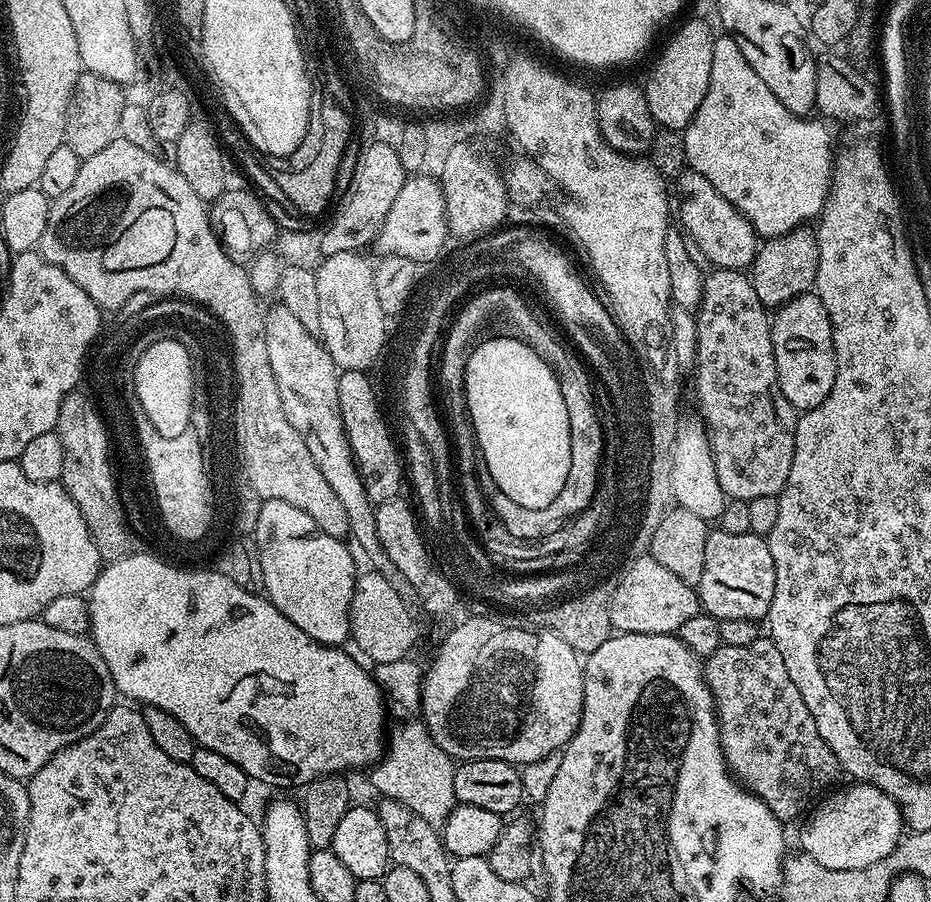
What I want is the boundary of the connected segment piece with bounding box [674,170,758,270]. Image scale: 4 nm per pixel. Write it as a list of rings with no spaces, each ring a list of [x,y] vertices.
[[[685,170],[680,173],[674,187],[680,191],[680,220],[684,223],[683,231],[698,242],[710,264],[717,268],[751,269],[758,247],[758,237],[752,223],[734,205],[726,202],[726,198],[722,198],[722,194],[718,194],[718,190],[714,190],[714,186],[710,186],[710,182],[702,178],[702,174]]]

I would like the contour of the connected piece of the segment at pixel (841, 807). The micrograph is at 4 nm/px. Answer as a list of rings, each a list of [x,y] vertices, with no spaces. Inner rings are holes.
[[[854,782],[850,787],[825,795],[809,813],[800,836],[801,849],[822,866],[830,870],[862,869],[873,862],[884,860],[899,844],[903,832],[903,816],[900,805],[873,784]]]

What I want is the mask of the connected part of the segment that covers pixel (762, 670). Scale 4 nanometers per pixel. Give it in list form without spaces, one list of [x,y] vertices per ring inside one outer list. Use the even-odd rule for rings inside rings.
[[[771,638],[758,639],[751,646],[722,646],[703,661],[702,667],[704,681],[708,683],[716,702],[720,748],[728,762],[728,771],[748,791],[766,802],[766,806],[781,822],[789,822],[799,812],[807,813],[813,801],[825,791],[823,788],[834,783],[842,769],[834,750],[830,750],[822,734],[818,734],[818,726],[814,726],[814,718],[810,710],[806,710],[802,694],[798,694],[798,686],[794,686],[790,674],[786,674],[786,662],[782,662],[778,646],[774,646]]]

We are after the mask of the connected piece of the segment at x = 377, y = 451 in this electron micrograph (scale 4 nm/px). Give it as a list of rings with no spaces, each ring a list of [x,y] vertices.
[[[341,371],[338,376],[338,402],[341,404],[341,418],[348,435],[349,444],[355,456],[357,470],[365,484],[366,494],[373,505],[379,506],[386,500],[395,500],[396,482],[392,482],[392,472],[386,470],[384,456],[384,431],[382,422],[386,413],[380,409],[380,400],[376,397],[376,388],[368,377],[367,371]]]

